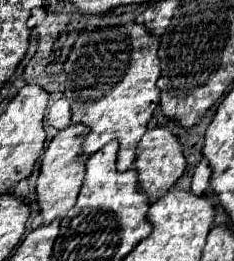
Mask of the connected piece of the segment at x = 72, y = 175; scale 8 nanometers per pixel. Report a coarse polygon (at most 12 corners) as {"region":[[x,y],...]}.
{"region":[[87,125],[59,131],[41,157],[37,205],[43,225],[75,205]]}

